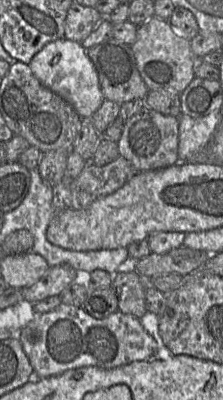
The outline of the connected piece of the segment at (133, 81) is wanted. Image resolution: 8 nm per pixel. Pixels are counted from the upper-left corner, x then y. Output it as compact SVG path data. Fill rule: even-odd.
M111 38L86 52L97 70L105 100L122 104L146 97L149 89L138 71L130 45Z

